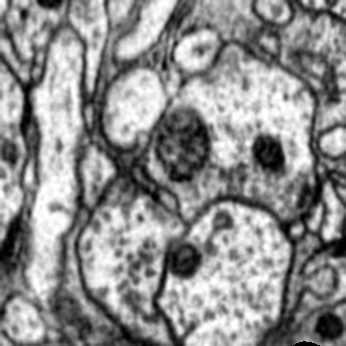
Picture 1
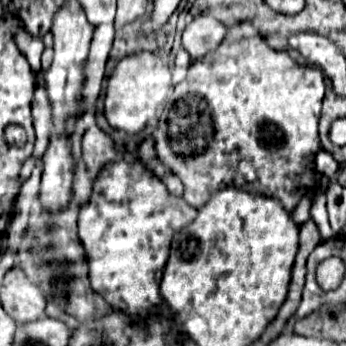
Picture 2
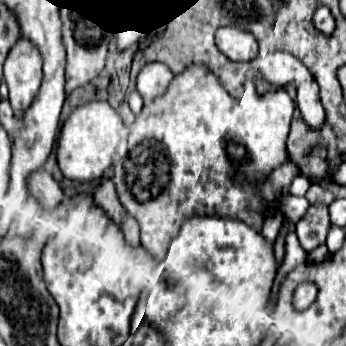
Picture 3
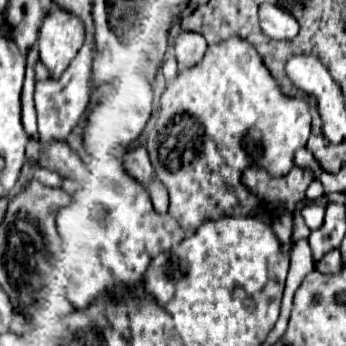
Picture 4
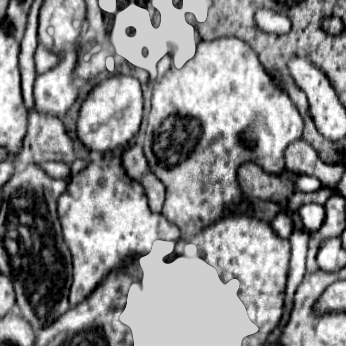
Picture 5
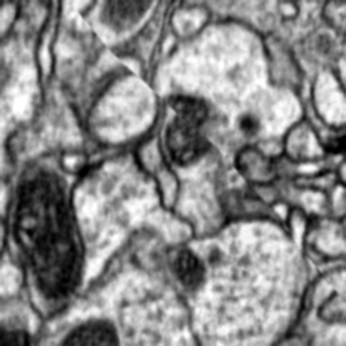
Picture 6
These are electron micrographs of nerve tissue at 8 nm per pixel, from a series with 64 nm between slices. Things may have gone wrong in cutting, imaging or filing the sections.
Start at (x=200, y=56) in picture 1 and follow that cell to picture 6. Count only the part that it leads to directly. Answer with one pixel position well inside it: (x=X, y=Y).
(x=187, y=20)

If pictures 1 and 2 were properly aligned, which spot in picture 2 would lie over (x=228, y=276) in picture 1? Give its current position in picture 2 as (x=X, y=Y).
(x=230, y=263)

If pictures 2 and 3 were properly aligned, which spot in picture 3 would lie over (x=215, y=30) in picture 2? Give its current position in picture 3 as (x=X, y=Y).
(x=169, y=76)

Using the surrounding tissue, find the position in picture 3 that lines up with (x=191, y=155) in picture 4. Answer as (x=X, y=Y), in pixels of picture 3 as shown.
(x=160, y=183)

